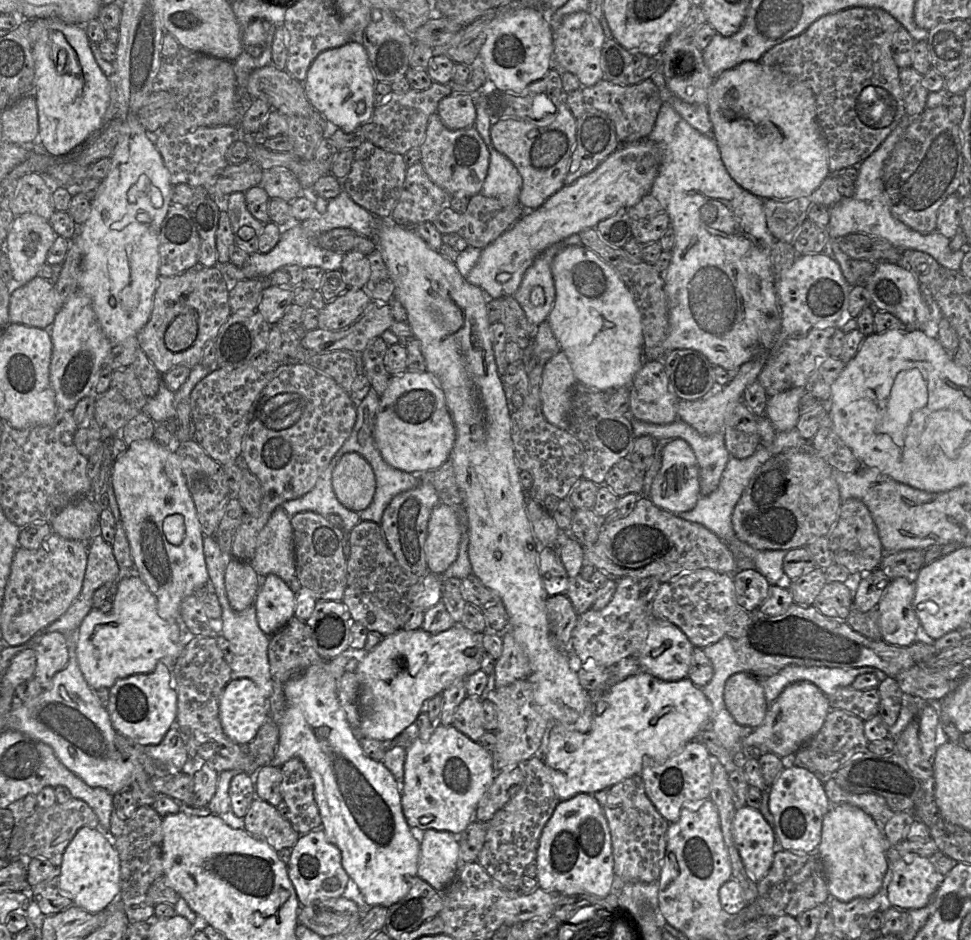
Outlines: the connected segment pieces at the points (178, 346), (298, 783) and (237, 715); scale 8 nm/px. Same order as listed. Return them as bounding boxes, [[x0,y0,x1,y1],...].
[[165,310,198,352],[281,758,322,834],[219,678,269,745]]

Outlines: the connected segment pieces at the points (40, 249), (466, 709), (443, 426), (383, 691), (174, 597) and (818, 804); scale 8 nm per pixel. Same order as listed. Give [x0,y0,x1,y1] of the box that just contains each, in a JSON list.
[[4,213,58,284],[452,696,486,742],[374,371,456,475],[355,623,486,742],[111,438,210,622],[768,764,832,853]]

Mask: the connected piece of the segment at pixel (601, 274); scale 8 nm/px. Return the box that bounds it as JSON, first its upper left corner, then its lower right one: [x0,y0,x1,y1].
[548,244,644,391]

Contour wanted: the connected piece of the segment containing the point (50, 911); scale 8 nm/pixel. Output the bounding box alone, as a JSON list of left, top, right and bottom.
[22,868,73,916]

